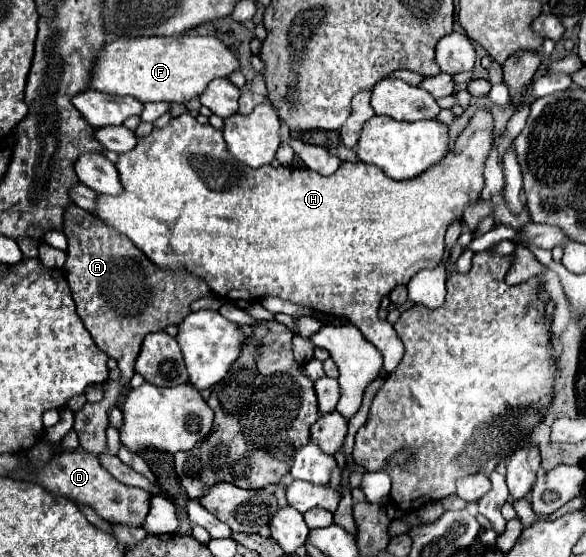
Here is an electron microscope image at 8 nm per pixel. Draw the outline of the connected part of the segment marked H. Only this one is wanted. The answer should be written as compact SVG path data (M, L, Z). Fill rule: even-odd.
M477 109L477 113L471 117L469 125L463 129L463 133L457 137L453 151L449 151L439 163L435 163L433 167L429 167L427 171L423 171L423 175L409 179L409 181L393 181L387 175L383 175L381 169L377 169L375 165L367 165L367 163L341 163L339 169L329 175L323 177L311 169L293 169L289 171L287 167L271 167L271 165L263 165L257 171L231 159L231 155L227 153L223 135L219 129L213 129L211 125L201 125L197 123L197 119L191 113L183 113L175 119L171 119L165 127L161 129L153 129L149 135L145 137L137 137L137 145L135 149L119 155L117 161L117 171L119 171L119 179L123 185L123 193L121 195L97 195L97 207L93 211L93 215L97 219L101 219L103 223L107 223L109 227L113 227L115 231L119 231L121 235L125 235L127 239L131 239L135 243L135 247L139 247L147 259L151 259L157 267L165 267L169 271L177 271L183 269L199 279L203 279L209 289L223 297L223 299L233 299L233 301L259 301L263 297L279 297L283 301L291 301L297 305L307 305L313 311L321 311L327 315L337 315L337 317L345 317L351 325L355 325L363 337L367 341L371 341L381 355L385 357L383 361L383 369L387 373L391 373L399 361L403 359L403 343L397 337L395 329L388 321L381 321L378 316L379 303L385 295L389 295L393 291L393 287L399 285L407 285L409 279L421 271L423 267L435 267L439 265L439 261L443 259L443 237L447 227L453 221L463 221L463 211L467 205L475 203L481 199L481 191L485 187L485 161L491 155L495 147L495 137L493 137L493 115L489 109Z

